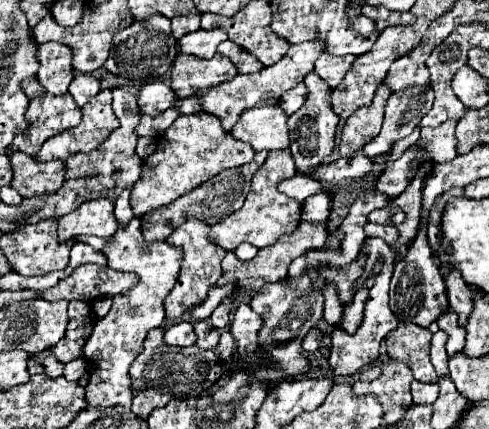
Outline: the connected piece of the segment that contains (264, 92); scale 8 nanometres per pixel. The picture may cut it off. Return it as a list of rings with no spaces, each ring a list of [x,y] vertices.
[[[302,42],[302,44],[294,44],[290,46],[288,54],[276,64],[276,66],[268,66],[262,68],[256,74],[248,74],[248,76],[236,76],[228,82],[224,82],[222,86],[216,86],[212,90],[200,90],[198,98],[200,98],[200,110],[206,114],[212,114],[216,118],[220,118],[222,128],[226,132],[232,132],[232,128],[236,126],[240,114],[248,108],[256,108],[256,106],[266,106],[266,104],[276,104],[282,94],[290,88],[294,88],[296,84],[300,84],[306,74],[310,74],[314,70],[314,62],[316,58],[322,54],[322,44],[320,42]]]

